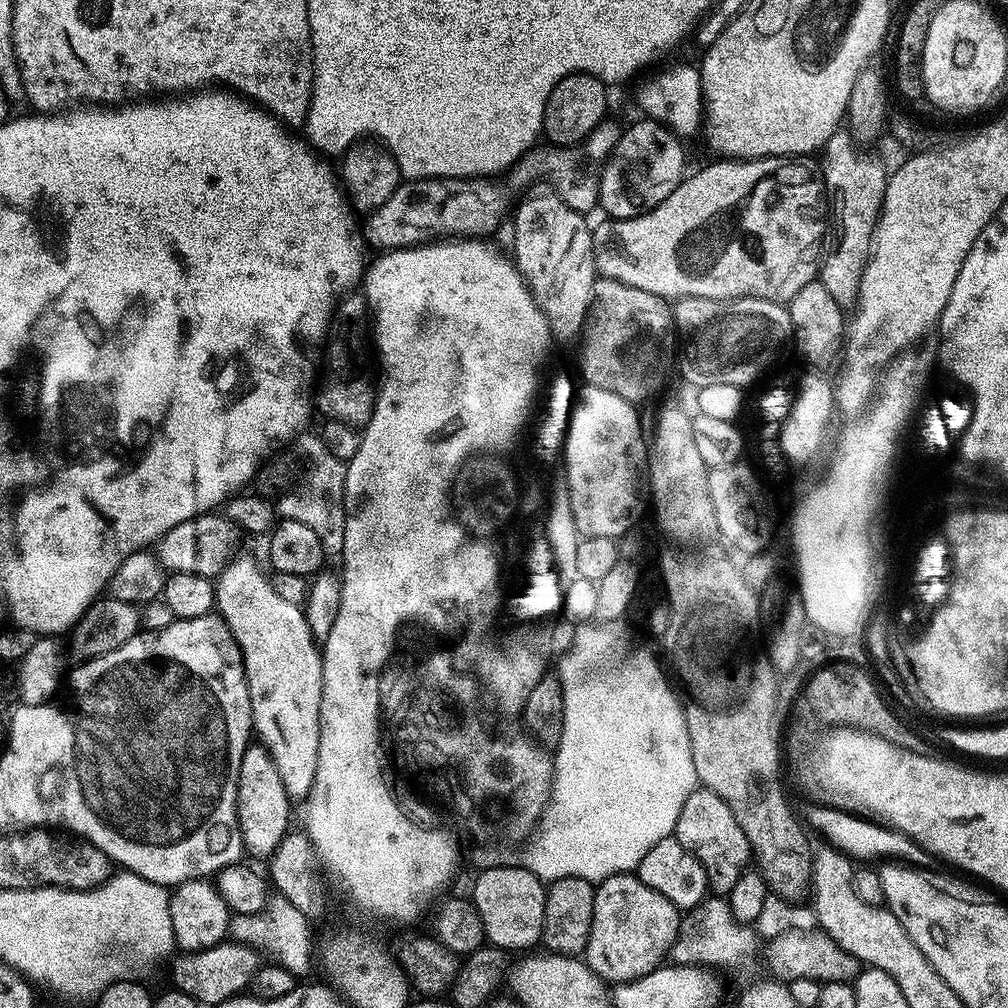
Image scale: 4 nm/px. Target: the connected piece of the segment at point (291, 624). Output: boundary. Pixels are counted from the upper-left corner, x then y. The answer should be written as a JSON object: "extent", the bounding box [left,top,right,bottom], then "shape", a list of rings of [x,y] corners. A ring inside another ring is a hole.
{"extent":[215,559,324,802],"shape":[[[233,559],[222,573],[219,574],[215,581],[216,585],[216,603],[215,611],[223,616],[224,621],[228,623],[228,629],[231,630],[232,636],[236,639],[236,645],[240,648],[240,653],[244,659],[244,669],[246,670],[246,678],[248,679],[248,689],[250,690],[250,706],[252,707],[252,727],[255,735],[258,737],[259,743],[270,754],[270,758],[274,762],[274,766],[278,766],[278,778],[282,778],[282,786],[286,790],[289,801],[299,802],[307,801],[310,790],[314,786],[314,774],[318,770],[318,744],[320,742],[320,707],[322,706],[322,670],[324,669],[324,658],[318,642],[310,634],[310,626],[304,617],[303,607],[294,602],[286,602],[278,595],[274,594],[274,588],[266,575],[260,573],[260,568],[252,560],[236,560]]]}

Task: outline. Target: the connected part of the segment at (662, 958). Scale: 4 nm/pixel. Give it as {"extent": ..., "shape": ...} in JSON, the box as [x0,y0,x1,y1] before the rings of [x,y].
{"extent":[583,874,681,986],"shape":[[[634,874],[611,876],[599,881],[595,889],[594,918],[590,926],[588,948],[583,954],[588,968],[597,972],[601,980],[617,986],[629,980],[640,979],[661,967],[669,959],[676,936],[680,933],[681,909],[658,894],[658,890],[650,890],[650,886],[643,884]]]}

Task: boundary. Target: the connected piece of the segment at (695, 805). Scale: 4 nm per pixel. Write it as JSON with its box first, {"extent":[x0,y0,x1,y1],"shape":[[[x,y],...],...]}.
{"extent":[674,787,752,894],"shape":[[[697,787],[690,798],[686,798],[682,805],[682,814],[678,814],[674,835],[687,852],[698,858],[713,893],[727,894],[734,890],[734,882],[738,882],[738,878],[749,871],[752,860],[750,842],[746,842],[746,834],[742,834],[738,818],[730,814],[730,806],[726,806],[726,802],[722,802],[722,798],[718,798],[718,794],[708,788]]]}

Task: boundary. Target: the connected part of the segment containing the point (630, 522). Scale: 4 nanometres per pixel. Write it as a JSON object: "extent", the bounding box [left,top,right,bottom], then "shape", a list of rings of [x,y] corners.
{"extent":[562,384,648,538],"shape":[[[593,384],[575,393],[568,413],[568,428],[564,432],[562,479],[568,486],[570,514],[574,514],[574,526],[580,536],[623,538],[635,526],[644,504],[646,508],[648,445],[646,432],[640,429],[640,416],[636,412],[639,412],[637,405]]]}

